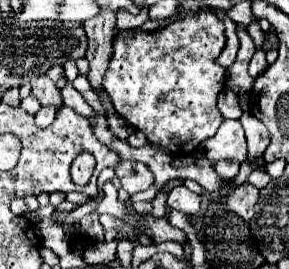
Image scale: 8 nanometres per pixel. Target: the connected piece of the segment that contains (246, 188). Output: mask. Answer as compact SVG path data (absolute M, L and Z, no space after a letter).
M243 183L237 189L233 189L229 195L225 195L223 203L229 209L233 209L233 213L237 213L239 217L245 217L245 221L249 221L255 215L253 207L255 207L257 199L259 199L259 189L253 187L251 183Z

